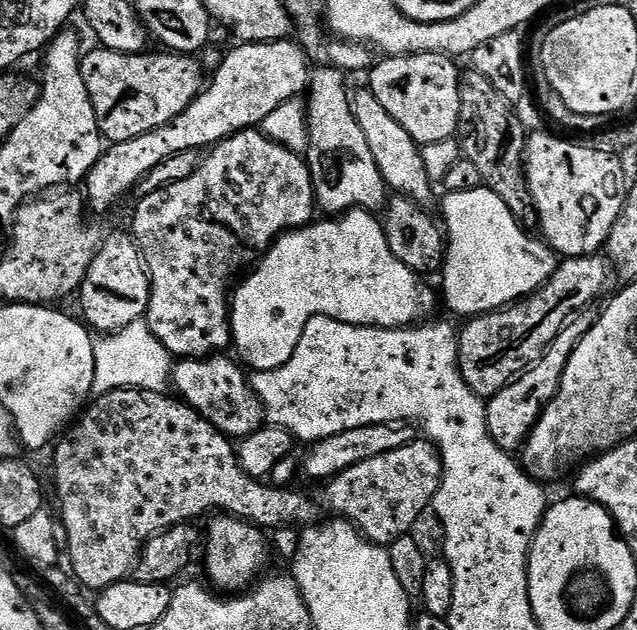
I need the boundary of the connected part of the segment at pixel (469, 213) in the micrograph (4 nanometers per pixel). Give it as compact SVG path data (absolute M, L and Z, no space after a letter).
M483 186L467 190L465 194L446 192L443 197L441 223L448 237L448 247L440 272L440 276L446 279L442 284L442 292L440 288L440 296L446 299L447 306L456 315L473 318L483 316L485 312L496 312L499 308L518 303L548 282L560 263L559 257L541 239L533 240L530 237L533 235L518 223L512 210L508 210L508 206L504 206L504 202L500 202L492 190Z

